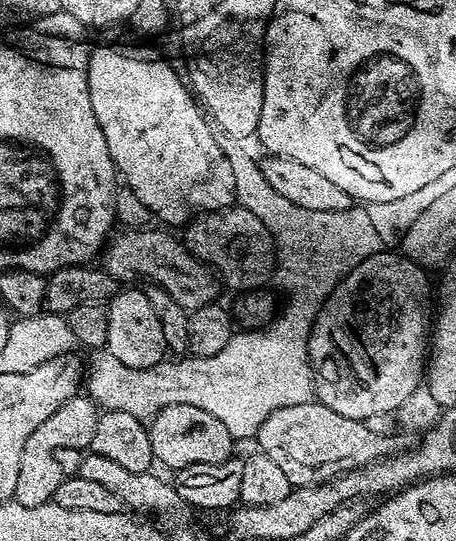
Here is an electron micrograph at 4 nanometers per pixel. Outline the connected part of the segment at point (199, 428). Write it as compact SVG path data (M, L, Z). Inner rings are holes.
M168 405L160 409L149 420L148 432L154 459L169 469L188 465L216 465L235 454L236 441L228 429L224 429L224 425L220 425L212 413L196 409L196 405Z

